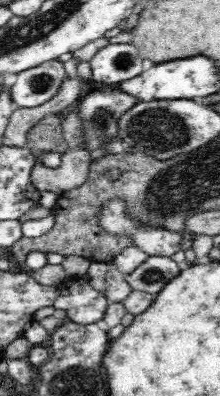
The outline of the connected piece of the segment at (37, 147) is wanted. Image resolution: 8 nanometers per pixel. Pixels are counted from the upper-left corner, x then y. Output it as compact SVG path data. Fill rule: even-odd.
M48 115L28 130L27 147L34 153L37 160L44 151L54 151L60 154L65 151L62 121L58 115Z

